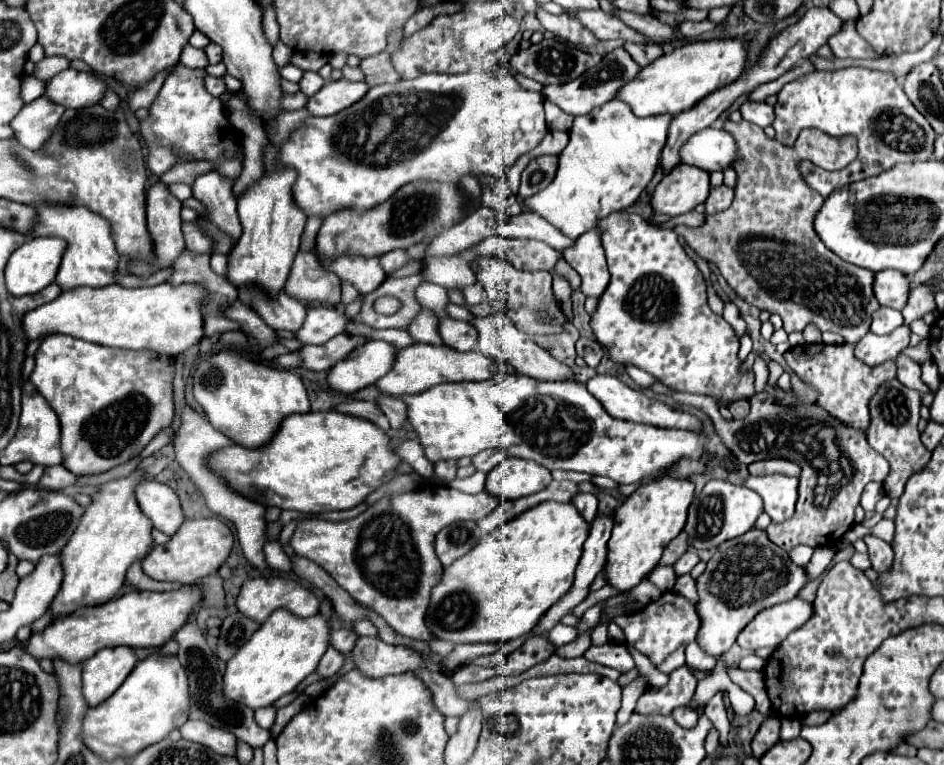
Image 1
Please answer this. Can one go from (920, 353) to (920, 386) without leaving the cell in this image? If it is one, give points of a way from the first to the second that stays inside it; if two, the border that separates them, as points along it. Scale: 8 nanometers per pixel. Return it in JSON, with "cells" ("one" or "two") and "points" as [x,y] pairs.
{"cells":"two","points":[[902,353],[904,355],[907,355],[907,357],[909,357],[913,361],[915,361],[915,363],[921,365]]}

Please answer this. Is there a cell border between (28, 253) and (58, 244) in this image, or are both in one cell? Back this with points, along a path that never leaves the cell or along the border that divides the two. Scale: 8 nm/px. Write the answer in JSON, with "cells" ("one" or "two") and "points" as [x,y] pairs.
{"cells":"one","points":[[41,253]]}

